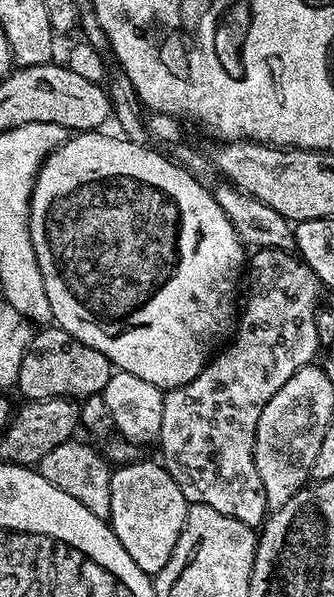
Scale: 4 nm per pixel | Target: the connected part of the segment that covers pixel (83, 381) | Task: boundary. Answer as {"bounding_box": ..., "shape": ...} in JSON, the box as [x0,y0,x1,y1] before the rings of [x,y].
{"bounding_box":[16,325,113,401],"shape":[[[48,325],[33,334],[26,357],[22,357],[22,370],[18,372],[16,387],[24,394],[25,400],[66,397],[82,401],[91,395],[103,393],[113,370],[112,362],[98,353],[98,349],[82,345],[78,337],[66,333],[61,327]]]}

